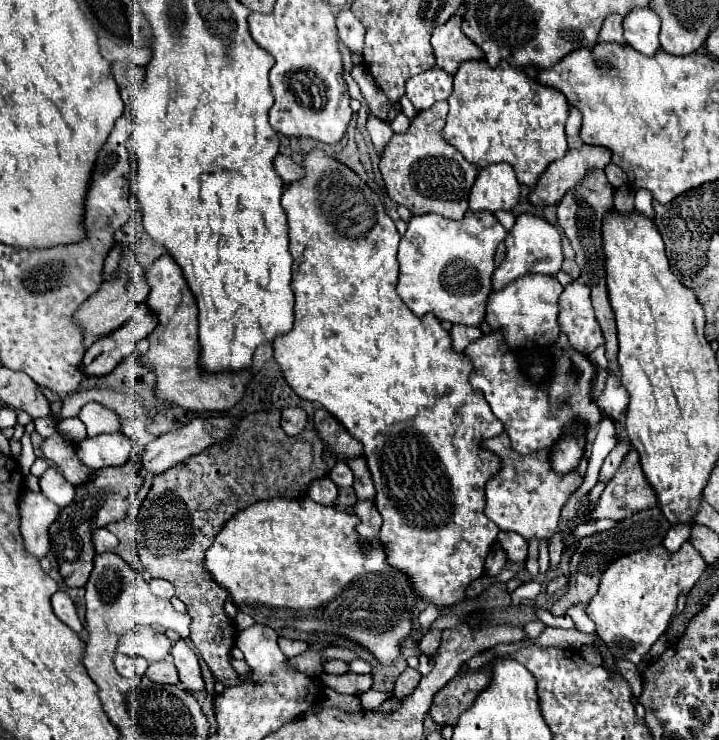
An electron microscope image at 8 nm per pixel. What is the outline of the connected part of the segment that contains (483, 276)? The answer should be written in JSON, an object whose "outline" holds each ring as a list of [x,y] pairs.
{"outline":[[[467,211],[461,221],[445,219],[435,213],[411,217],[397,255],[397,295],[415,315],[433,313],[441,321],[479,327],[485,321],[487,297],[493,285],[493,257],[505,235],[507,231],[493,213]]]}

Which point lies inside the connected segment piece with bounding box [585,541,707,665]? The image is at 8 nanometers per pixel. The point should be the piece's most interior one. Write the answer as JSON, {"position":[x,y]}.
{"position":[637,595]}

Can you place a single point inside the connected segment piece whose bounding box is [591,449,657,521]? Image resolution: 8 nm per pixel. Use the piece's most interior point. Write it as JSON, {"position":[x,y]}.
{"position":[628,493]}

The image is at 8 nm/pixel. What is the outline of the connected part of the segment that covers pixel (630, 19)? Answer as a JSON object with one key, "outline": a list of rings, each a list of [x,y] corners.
{"outline":[[[635,7],[623,19],[625,41],[643,55],[653,55],[661,47],[659,29],[661,29],[661,19],[649,7]]]}

